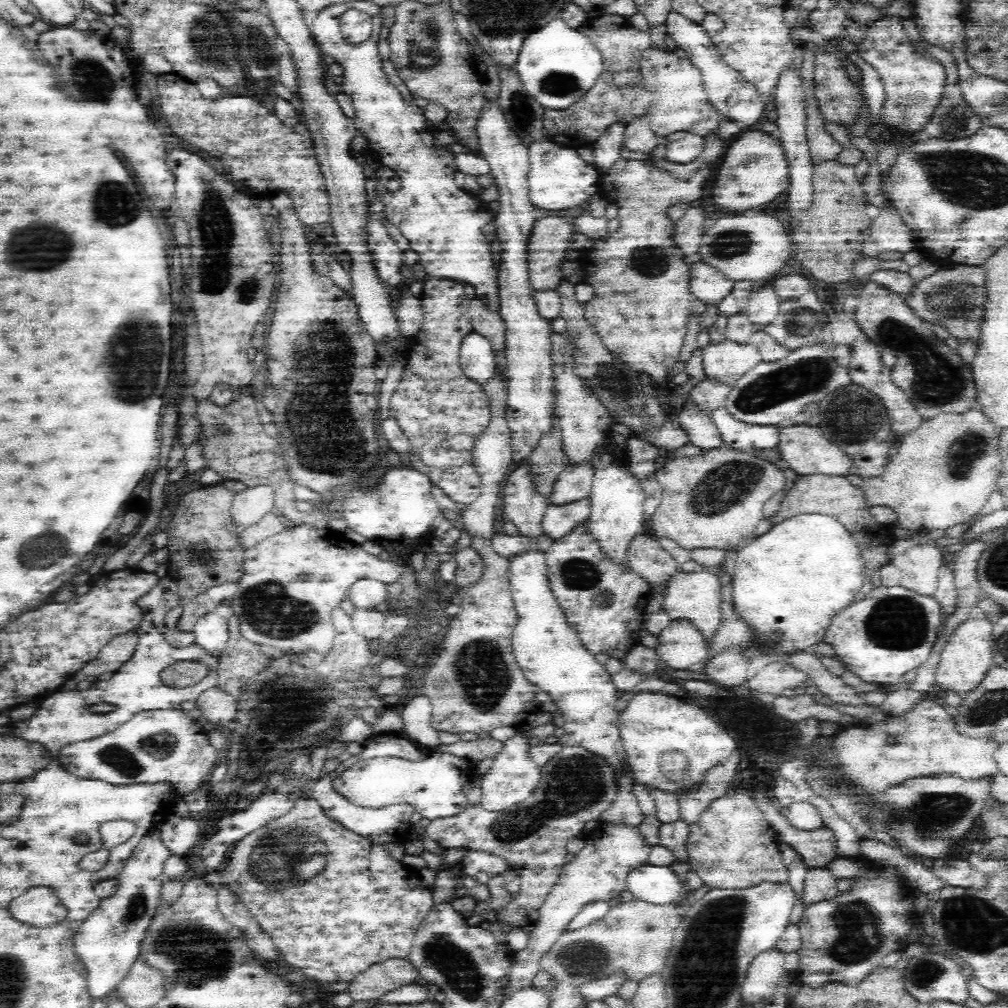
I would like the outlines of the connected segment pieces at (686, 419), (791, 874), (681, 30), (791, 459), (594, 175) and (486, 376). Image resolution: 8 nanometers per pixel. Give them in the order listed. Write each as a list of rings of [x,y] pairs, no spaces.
[[[686,396],[684,410],[678,414],[678,424],[682,424],[682,428],[686,428],[686,432],[690,432],[690,444],[692,446],[702,448],[704,452],[724,448],[720,432],[712,422],[712,416],[698,410],[692,404],[690,396]]]
[[[782,844],[782,860],[786,862],[786,868],[788,868],[788,882],[790,886],[794,888],[794,894],[798,896],[798,902],[794,906],[794,914],[790,916],[790,924],[798,926],[798,922],[802,920],[804,916],[804,904],[802,904],[802,892],[806,888],[806,874],[808,874],[808,866],[802,864],[802,860],[798,858],[798,854],[794,850],[790,850],[788,846]]]
[[[670,12],[664,24],[668,28],[670,38],[674,38],[678,48],[682,48],[688,54],[692,66],[700,70],[702,86],[706,90],[706,96],[708,96],[710,104],[716,108],[716,112],[728,122],[740,122],[744,126],[756,124],[758,118],[762,116],[764,108],[768,108],[768,106],[760,102],[760,92],[756,90],[754,84],[750,84],[740,72],[726,66],[726,62],[722,60],[722,56],[720,56],[720,52],[714,44],[714,38],[710,38],[706,28],[702,24],[696,24],[692,20],[680,16],[678,12]]]
[[[788,426],[780,428],[780,444],[776,448],[782,458],[782,466],[790,468],[798,476],[812,476],[812,474],[824,474],[824,476],[850,476],[852,460],[850,454],[846,454],[838,444],[834,444],[820,428],[814,426]]]
[[[546,140],[530,142],[530,198],[534,208],[540,210],[570,210],[580,208],[582,202],[588,202],[592,194],[602,192],[600,172],[588,164],[574,150],[568,150]]]
[[[476,332],[466,336],[466,340],[462,342],[460,362],[464,374],[478,386],[486,386],[494,378],[498,368],[494,362],[494,350],[490,346],[490,340]]]

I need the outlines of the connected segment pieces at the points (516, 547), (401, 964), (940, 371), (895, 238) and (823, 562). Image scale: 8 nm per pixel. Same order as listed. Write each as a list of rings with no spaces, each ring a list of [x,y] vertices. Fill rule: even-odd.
[[[496,534],[492,538],[492,550],[498,552],[502,558],[516,558],[516,556],[522,556],[530,550],[536,550],[536,552],[546,552],[550,550],[550,544],[554,544],[552,540],[548,540],[546,536],[534,540],[534,538],[524,538],[524,536],[508,536],[508,534]]]
[[[392,958],[378,962],[370,966],[366,972],[362,972],[350,986],[348,992],[354,998],[354,1002],[360,1000],[374,1000],[384,994],[390,994],[392,990],[400,990],[404,986],[418,984],[420,970],[412,966],[408,960]]]
[[[868,282],[858,290],[858,304],[856,304],[856,324],[862,328],[860,332],[870,338],[880,348],[894,350],[896,366],[892,368],[892,380],[914,400],[914,408],[918,408],[918,414],[922,420],[932,420],[940,414],[964,414],[976,406],[978,394],[976,394],[976,384],[974,384],[974,374],[970,366],[964,366],[960,362],[960,356],[956,350],[950,350],[946,342],[938,342],[932,334],[932,324],[926,324],[922,318],[910,310],[910,306],[904,302],[906,298],[898,292],[892,292],[890,288],[882,286],[880,282]]]
[[[888,202],[888,206],[882,208],[880,216],[872,222],[868,242],[864,242],[860,256],[876,258],[880,252],[886,252],[886,250],[898,250],[902,254],[908,254],[910,250],[916,248],[916,236],[904,224],[896,208],[890,204],[892,202]]]
[[[800,514],[788,518],[786,522],[772,526],[746,548],[738,550],[732,578],[732,606],[738,620],[752,630],[752,644],[738,648],[742,658],[750,662],[756,656],[770,656],[776,662],[776,656],[814,650],[816,644],[826,638],[834,618],[854,602],[854,596],[864,586],[864,570],[866,562],[854,536],[850,536],[842,522],[826,514]]]

